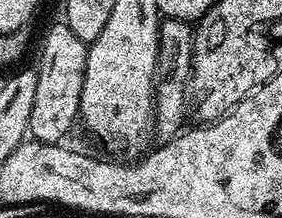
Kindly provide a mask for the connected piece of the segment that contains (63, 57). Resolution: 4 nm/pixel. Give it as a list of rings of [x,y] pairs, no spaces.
[[[57,21],[44,39],[44,52],[38,66],[38,93],[34,93],[34,110],[30,113],[28,135],[37,143],[60,143],[80,114],[80,94],[86,73],[88,44],[83,43],[63,21]]]

